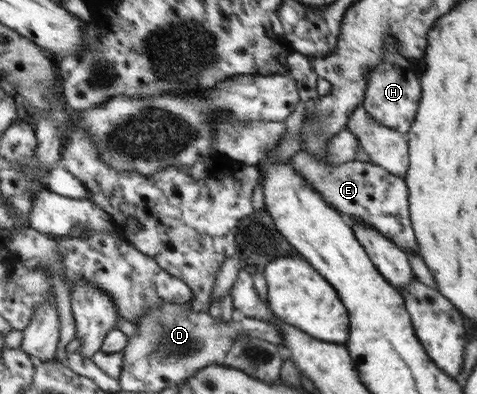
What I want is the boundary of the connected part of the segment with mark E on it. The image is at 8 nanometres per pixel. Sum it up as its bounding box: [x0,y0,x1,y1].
[291,150,418,253]

